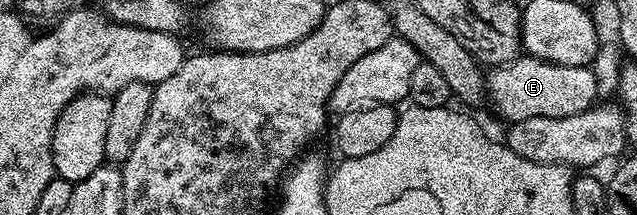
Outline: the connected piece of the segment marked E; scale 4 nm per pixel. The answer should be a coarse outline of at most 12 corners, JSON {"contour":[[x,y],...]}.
{"contour":[[523,55],[485,74],[506,123],[584,113],[599,100],[584,65]]}

